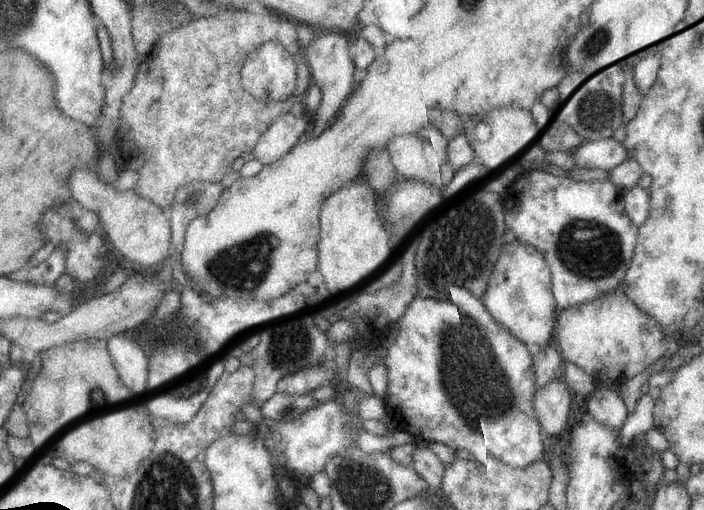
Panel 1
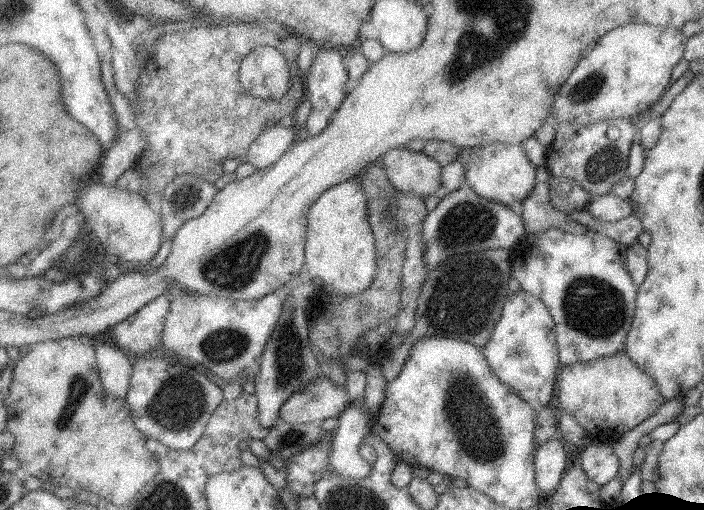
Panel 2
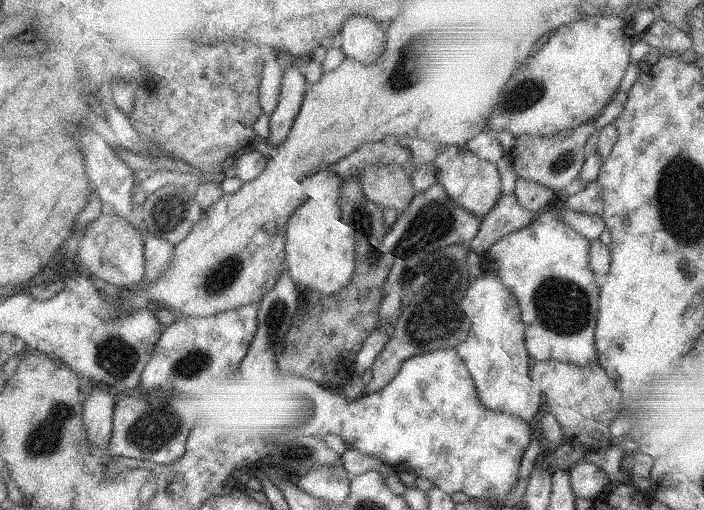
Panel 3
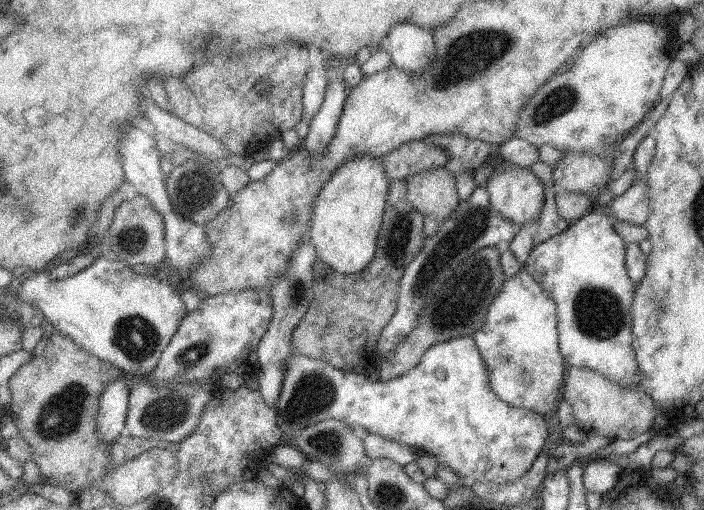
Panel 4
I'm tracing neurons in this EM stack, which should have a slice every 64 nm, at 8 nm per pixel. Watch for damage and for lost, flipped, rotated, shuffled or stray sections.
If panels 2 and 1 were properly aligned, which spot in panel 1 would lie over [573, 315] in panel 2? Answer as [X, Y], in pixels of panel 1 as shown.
[570, 259]

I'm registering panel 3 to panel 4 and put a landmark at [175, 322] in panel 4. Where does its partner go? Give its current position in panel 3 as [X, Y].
[156, 341]

